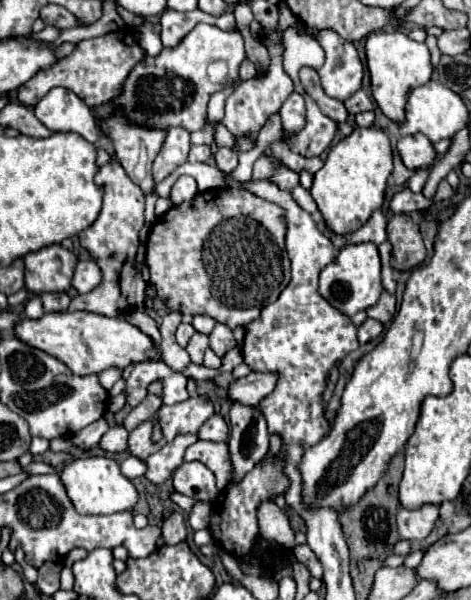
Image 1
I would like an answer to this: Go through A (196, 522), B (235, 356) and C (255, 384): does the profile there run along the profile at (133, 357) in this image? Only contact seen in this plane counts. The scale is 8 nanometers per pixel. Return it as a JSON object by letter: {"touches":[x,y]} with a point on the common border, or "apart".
{"A":"apart","B":"apart","C":"apart"}

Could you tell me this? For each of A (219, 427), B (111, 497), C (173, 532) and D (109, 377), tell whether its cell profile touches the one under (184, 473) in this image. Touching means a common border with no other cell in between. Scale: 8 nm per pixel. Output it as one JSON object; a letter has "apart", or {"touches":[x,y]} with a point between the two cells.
{"A":"apart","B":"apart","C":"apart","D":"apart"}

